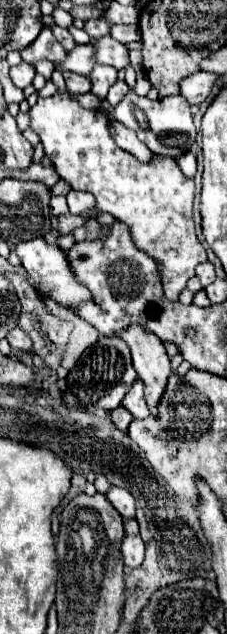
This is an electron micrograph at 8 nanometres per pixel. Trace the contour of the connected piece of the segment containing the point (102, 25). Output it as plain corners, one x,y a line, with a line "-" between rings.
100,17
100,19
88,19
86,25
84,25
84,31
92,37
92,41
96,41
96,39
100,39
100,37
110,35
110,27
112,27
112,25
110,25
104,17

